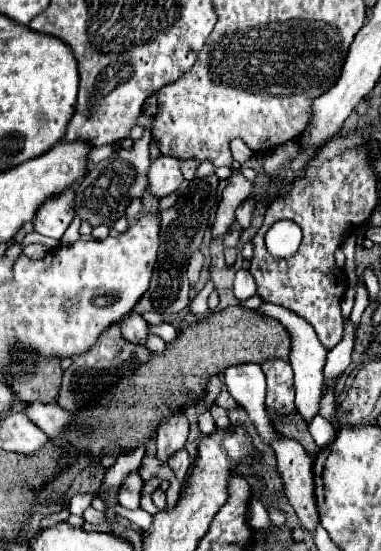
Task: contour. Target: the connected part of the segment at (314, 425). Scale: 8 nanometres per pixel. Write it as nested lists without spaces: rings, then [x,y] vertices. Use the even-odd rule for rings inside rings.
[[[316,414],[310,422],[308,422],[308,432],[312,434],[314,442],[324,446],[324,444],[330,444],[332,442],[332,436],[336,436],[336,430],[334,426],[320,414]]]

